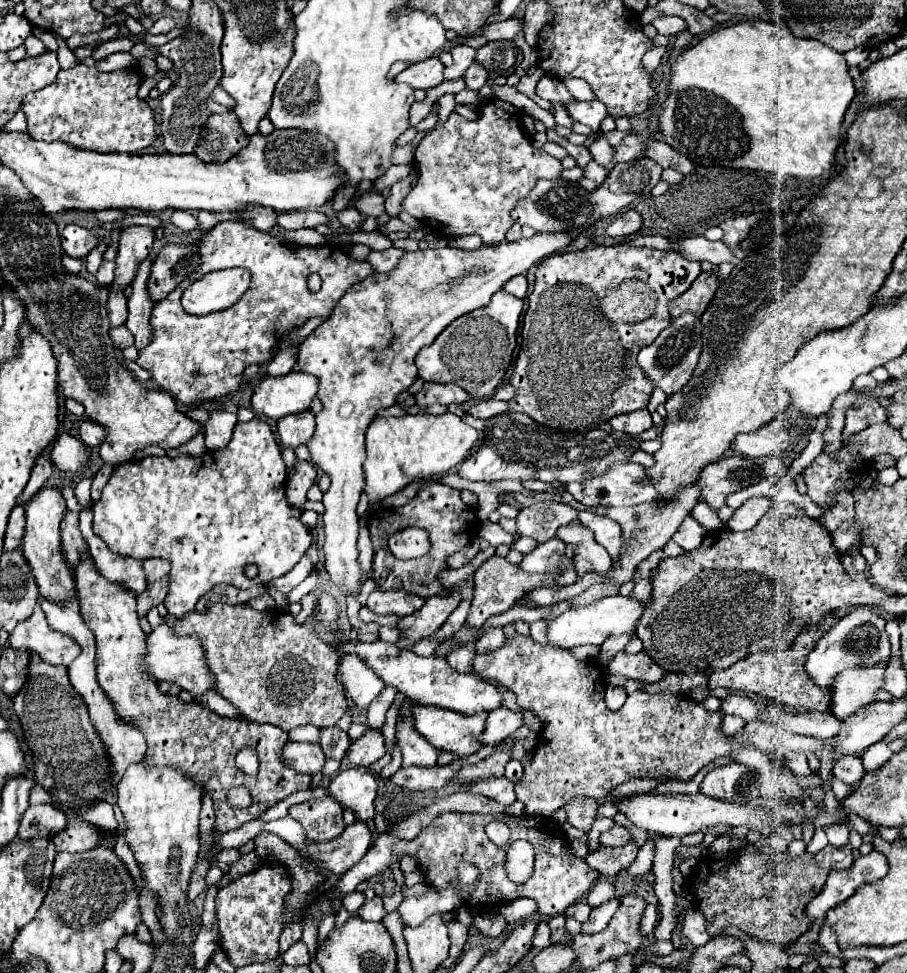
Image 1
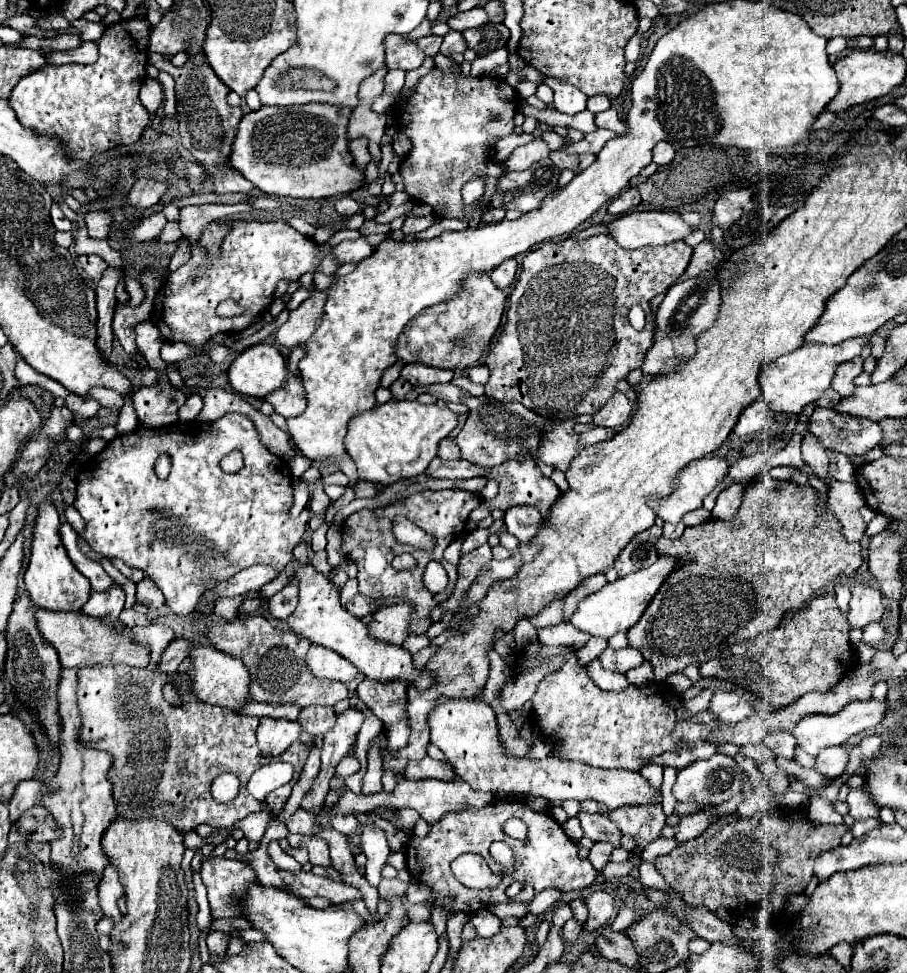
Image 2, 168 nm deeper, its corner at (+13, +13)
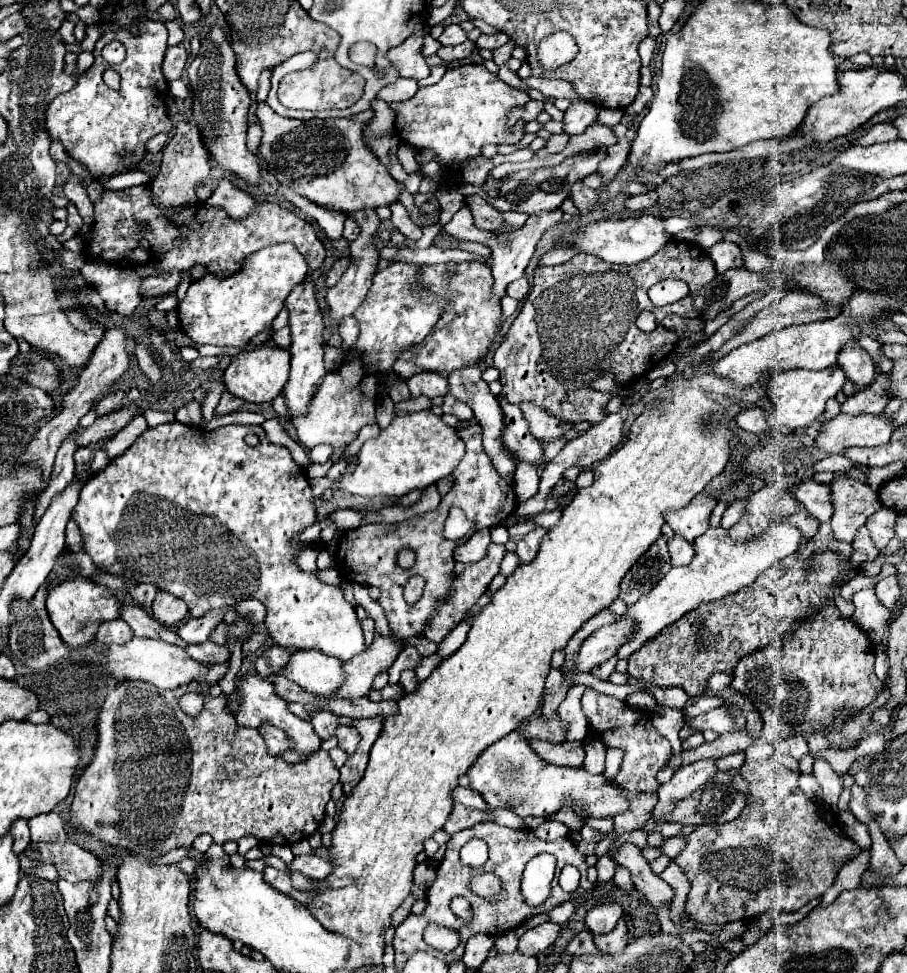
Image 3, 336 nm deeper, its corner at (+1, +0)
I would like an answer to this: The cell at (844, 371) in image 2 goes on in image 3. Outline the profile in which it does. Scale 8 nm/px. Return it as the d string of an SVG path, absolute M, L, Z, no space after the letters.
M858 342L846 344L846 348L838 356L838 364L846 372L848 380L852 384L856 384L858 388L870 386L876 376L876 368L874 368L872 358L864 352L864 348L858 346Z

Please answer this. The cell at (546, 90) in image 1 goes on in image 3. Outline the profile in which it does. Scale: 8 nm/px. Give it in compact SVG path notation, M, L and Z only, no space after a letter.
M530 100L524 108L516 108L510 112L510 118L512 120L524 120L524 122L530 122L530 120L536 120L536 116L544 110L544 102L536 102L536 100Z

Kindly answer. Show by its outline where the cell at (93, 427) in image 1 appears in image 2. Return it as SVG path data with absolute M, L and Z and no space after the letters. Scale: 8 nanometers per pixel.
M70 395L70 397L66 397L66 407L70 411L74 411L74 415L78 419L90 419L98 413L100 403L94 401L94 399L84 399L84 397L78 397L78 395Z

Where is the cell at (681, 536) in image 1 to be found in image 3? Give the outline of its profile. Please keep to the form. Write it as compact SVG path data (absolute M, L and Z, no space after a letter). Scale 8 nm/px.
M678 534L668 542L668 548L672 556L672 566L686 566L694 558L694 546L684 538L678 538Z

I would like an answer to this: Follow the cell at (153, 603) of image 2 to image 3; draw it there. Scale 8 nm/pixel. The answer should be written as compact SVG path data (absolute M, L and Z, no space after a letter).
M156 592L156 598L152 602L152 616L164 626L172 626L188 616L188 606L170 592Z

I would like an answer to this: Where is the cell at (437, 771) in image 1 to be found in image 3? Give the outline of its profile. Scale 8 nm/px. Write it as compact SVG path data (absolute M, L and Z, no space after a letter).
M456 786L456 788L454 788L452 800L454 800L454 802L460 802L460 804L464 804L464 806L468 806L468 808L480 808L480 810L486 808L486 802L482 800L482 796L480 796L476 790L462 788L462 786Z

